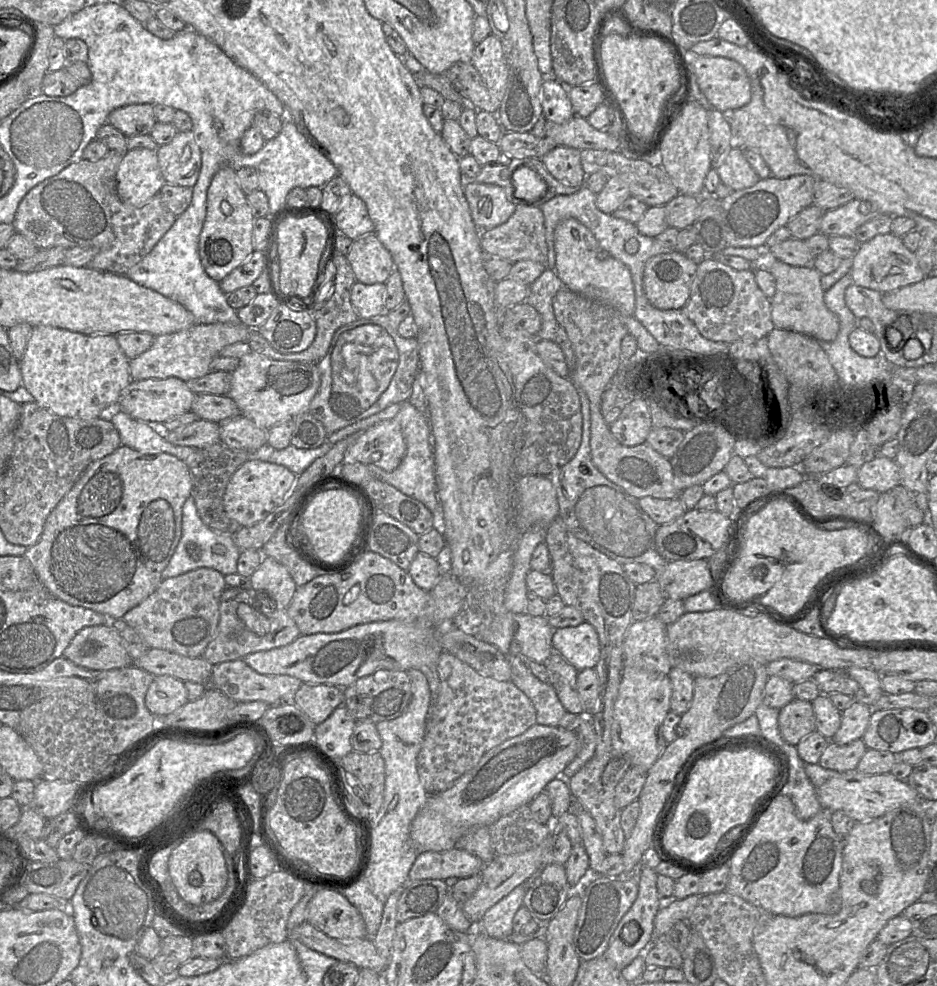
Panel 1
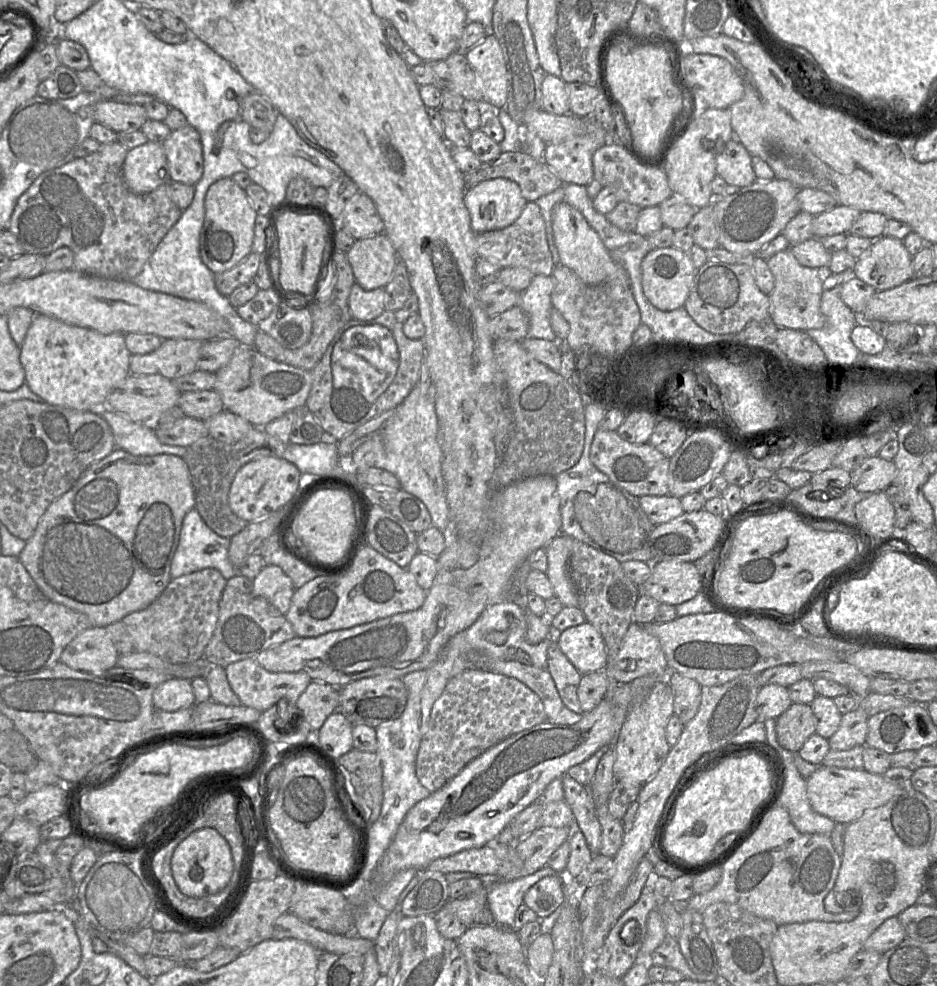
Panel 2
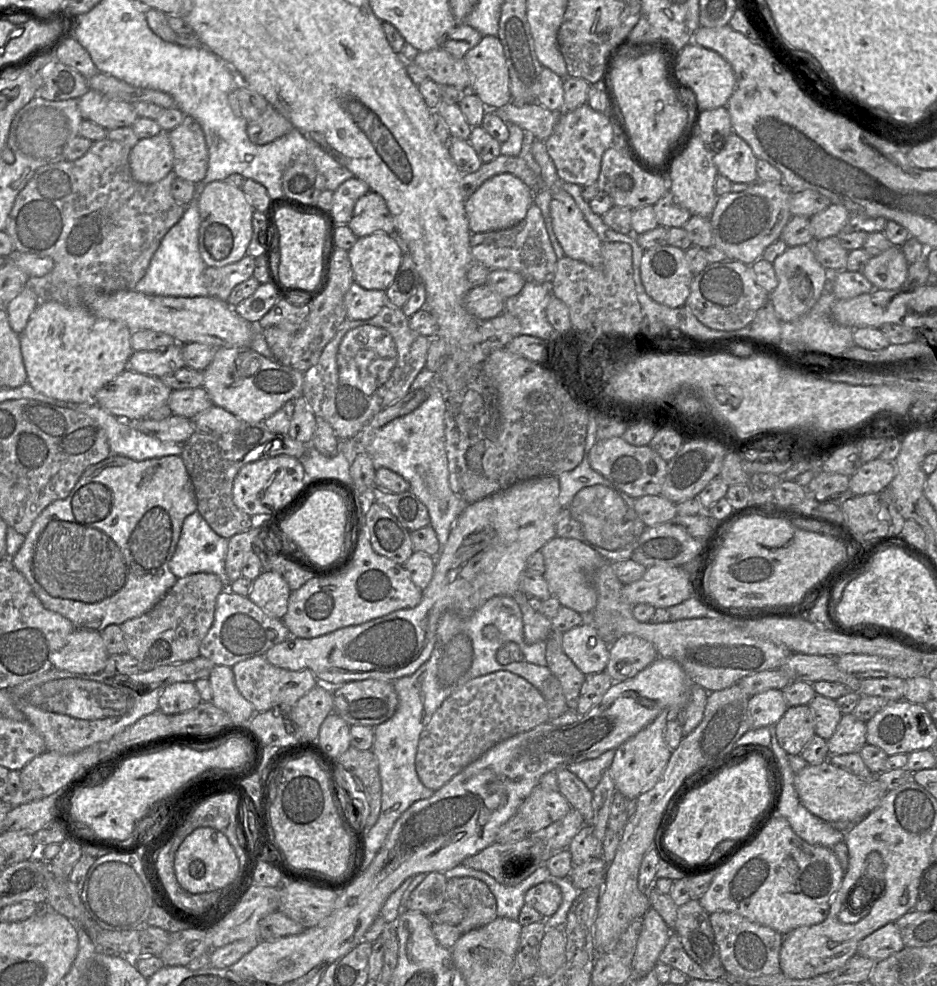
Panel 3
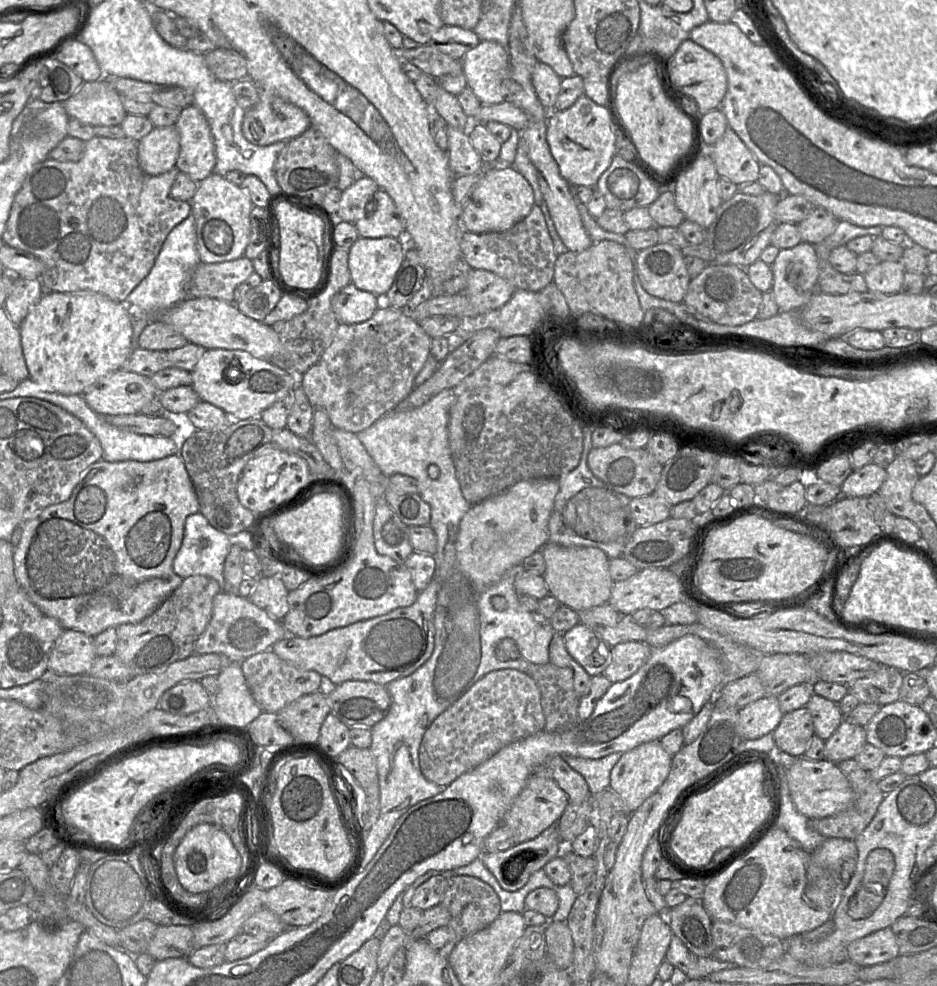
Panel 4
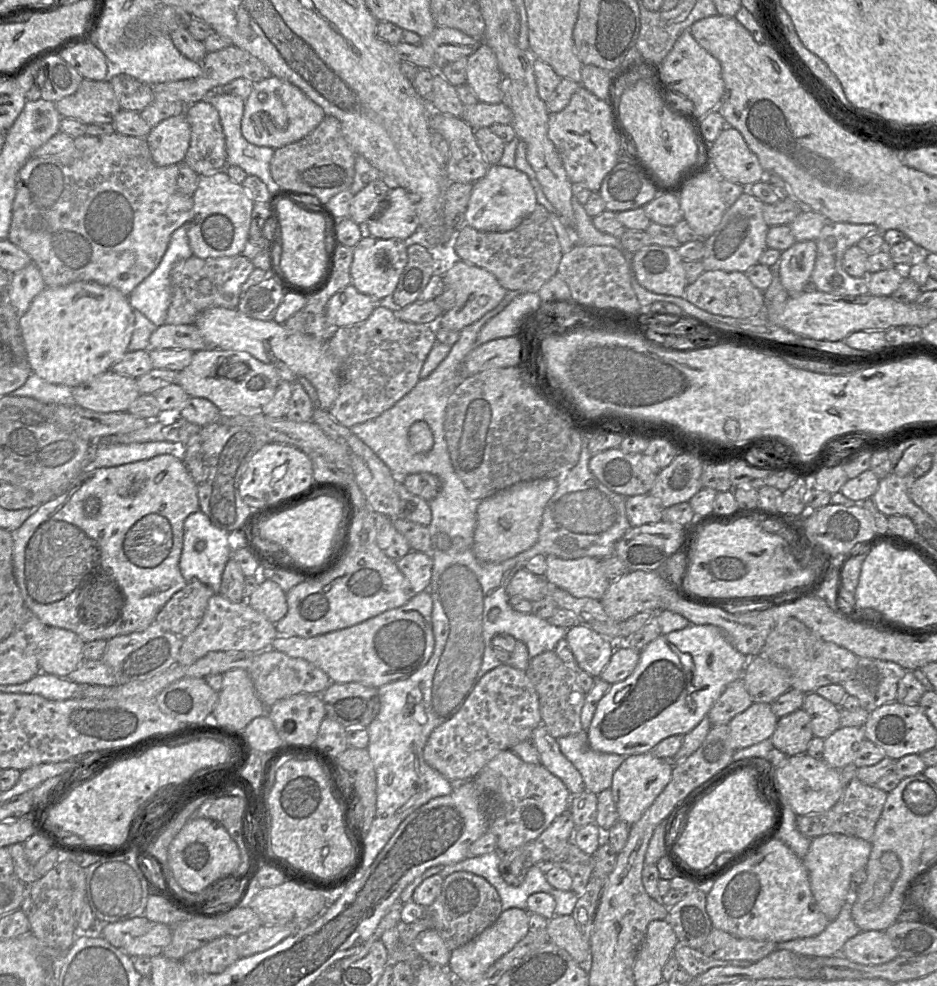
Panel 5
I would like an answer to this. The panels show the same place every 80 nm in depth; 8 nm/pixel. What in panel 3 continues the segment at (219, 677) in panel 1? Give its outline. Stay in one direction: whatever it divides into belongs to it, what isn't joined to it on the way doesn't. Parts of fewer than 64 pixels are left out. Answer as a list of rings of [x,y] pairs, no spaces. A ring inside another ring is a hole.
[[[265,655],[240,661],[232,667],[232,670],[237,689],[258,713],[272,708],[288,711],[302,696],[317,685],[317,678],[310,670],[291,671],[279,668],[269,663]]]

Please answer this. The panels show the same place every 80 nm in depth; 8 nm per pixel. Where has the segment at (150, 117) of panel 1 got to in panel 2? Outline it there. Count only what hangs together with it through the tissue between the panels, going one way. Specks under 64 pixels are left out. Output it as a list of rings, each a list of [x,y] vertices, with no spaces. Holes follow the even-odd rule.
[[[111,99],[94,105],[94,120],[116,133],[138,131],[148,119],[144,106]]]

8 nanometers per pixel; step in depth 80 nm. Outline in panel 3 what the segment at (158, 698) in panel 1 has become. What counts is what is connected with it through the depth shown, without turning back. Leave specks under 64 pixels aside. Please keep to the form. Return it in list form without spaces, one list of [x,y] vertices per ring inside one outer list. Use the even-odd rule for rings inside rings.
[[[177,682],[167,686],[158,699],[159,711],[166,715],[186,712],[201,703],[193,682]]]

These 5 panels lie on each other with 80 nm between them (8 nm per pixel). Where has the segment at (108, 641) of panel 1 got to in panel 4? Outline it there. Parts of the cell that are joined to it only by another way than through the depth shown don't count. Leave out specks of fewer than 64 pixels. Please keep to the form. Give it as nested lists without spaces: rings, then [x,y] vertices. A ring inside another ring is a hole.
[[[65,629],[49,655],[49,673],[88,675],[97,657],[93,637]]]

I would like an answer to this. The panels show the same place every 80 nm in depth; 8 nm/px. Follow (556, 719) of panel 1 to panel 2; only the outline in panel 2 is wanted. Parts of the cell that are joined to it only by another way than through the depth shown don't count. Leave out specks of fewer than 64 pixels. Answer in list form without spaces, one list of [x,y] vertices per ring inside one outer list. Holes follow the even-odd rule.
[[[493,660],[491,671],[515,678],[528,686],[540,698],[547,716],[547,721],[555,720],[564,704],[555,682],[547,669],[525,665],[516,660]]]

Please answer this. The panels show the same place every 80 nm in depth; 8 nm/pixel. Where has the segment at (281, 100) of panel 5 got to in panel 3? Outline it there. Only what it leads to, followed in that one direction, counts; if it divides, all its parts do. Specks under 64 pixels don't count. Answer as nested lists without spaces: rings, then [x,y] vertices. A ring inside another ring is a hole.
[[[270,104],[264,114],[247,124],[249,139],[258,145],[264,145],[290,132],[294,126]]]

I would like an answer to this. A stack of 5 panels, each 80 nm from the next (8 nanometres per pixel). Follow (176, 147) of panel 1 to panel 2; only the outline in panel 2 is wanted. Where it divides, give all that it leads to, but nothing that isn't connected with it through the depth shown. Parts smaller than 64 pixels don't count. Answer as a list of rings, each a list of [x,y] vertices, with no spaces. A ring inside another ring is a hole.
[[[187,124],[172,130],[162,145],[167,157],[170,180],[194,186],[202,177],[204,168],[199,132]]]

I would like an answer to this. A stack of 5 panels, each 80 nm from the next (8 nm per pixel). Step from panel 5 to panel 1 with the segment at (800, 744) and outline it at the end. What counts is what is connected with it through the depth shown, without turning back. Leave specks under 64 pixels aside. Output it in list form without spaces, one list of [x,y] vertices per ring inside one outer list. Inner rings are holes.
[[[793,699],[779,710],[778,726],[782,738],[797,746],[804,738],[816,731],[816,718],[812,702]]]

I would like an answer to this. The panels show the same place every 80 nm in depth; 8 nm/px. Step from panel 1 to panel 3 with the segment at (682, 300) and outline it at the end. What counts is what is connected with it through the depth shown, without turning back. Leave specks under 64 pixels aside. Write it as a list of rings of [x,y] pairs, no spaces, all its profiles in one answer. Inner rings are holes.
[[[665,245],[645,250],[640,276],[646,293],[657,303],[677,308],[685,305],[695,276],[685,250]]]

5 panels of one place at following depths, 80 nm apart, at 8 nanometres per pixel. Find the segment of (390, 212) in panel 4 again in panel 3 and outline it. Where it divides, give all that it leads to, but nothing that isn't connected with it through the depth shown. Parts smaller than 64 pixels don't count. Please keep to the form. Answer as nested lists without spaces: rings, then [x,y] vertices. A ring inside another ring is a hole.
[[[373,191],[356,201],[347,225],[357,238],[374,233],[395,234],[394,221],[385,200]]]

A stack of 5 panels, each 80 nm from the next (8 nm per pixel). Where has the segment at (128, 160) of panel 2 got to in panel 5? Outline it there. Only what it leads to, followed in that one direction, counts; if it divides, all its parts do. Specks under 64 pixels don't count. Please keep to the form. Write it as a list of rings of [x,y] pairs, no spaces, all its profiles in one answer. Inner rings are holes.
[[[185,114],[163,120],[146,136],[152,160],[158,166],[183,162],[190,139],[191,128]]]

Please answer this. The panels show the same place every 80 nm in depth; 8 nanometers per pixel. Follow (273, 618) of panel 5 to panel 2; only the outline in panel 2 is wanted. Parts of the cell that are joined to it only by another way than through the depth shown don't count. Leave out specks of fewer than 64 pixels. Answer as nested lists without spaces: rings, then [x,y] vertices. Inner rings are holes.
[[[265,565],[253,579],[252,594],[267,600],[282,615],[288,612],[295,590],[291,578],[276,565]]]

